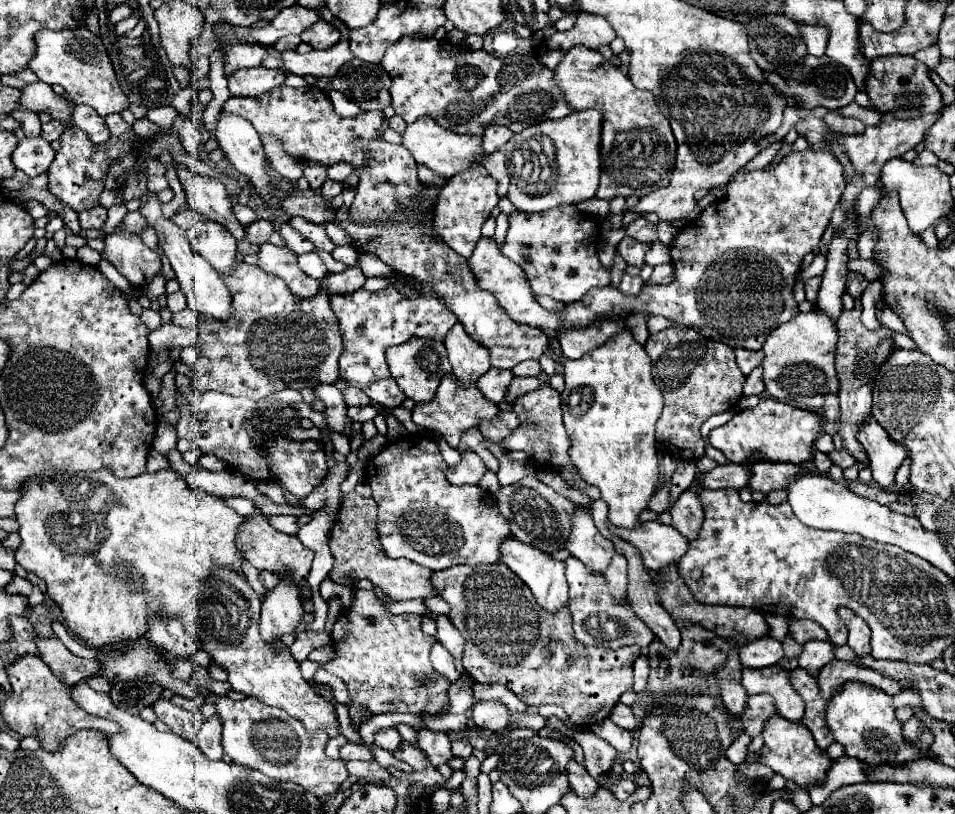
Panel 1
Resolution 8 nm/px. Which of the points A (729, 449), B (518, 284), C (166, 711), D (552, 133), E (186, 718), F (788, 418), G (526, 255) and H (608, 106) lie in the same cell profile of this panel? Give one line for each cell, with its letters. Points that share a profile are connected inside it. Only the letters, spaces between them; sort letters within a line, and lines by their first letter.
A F
B
C E
D
G
H

